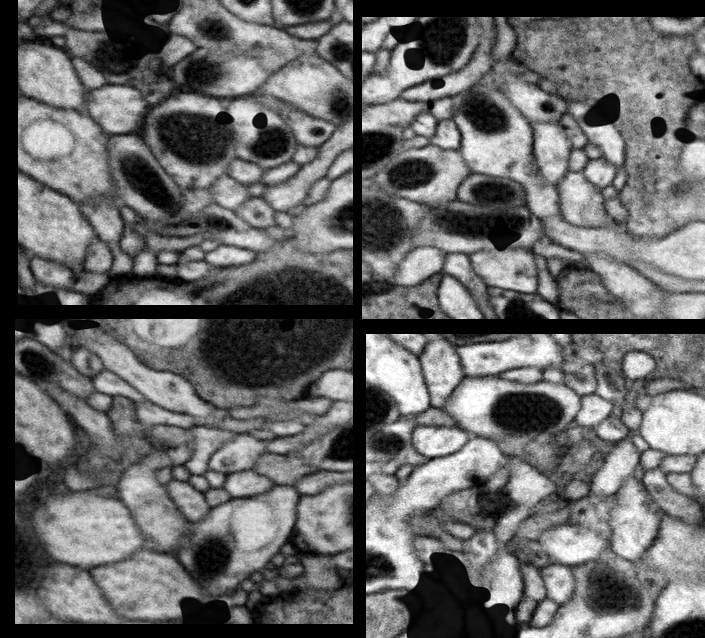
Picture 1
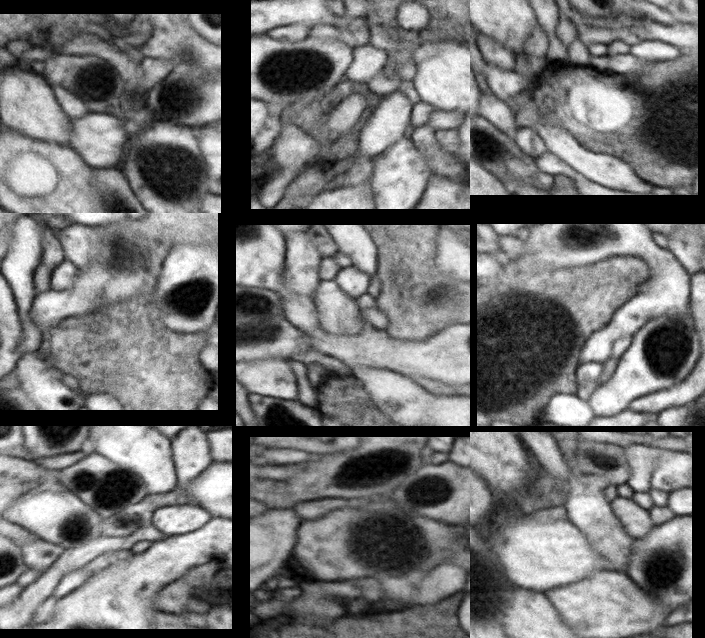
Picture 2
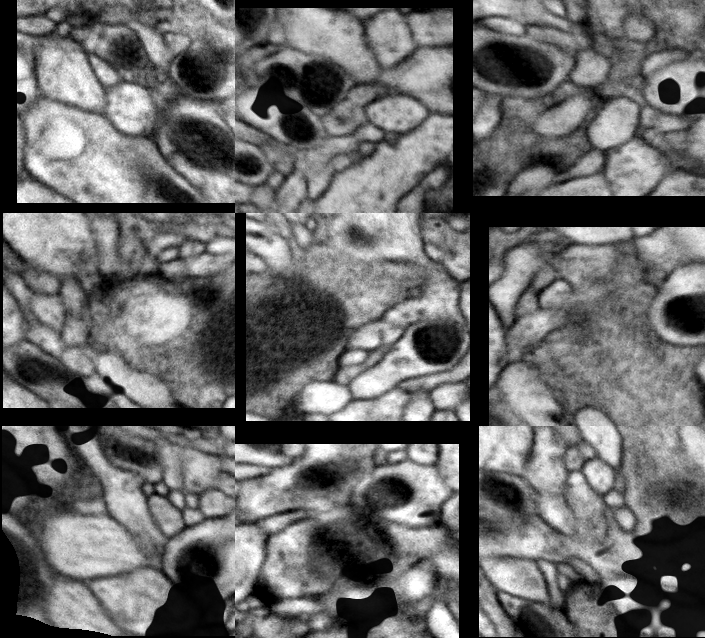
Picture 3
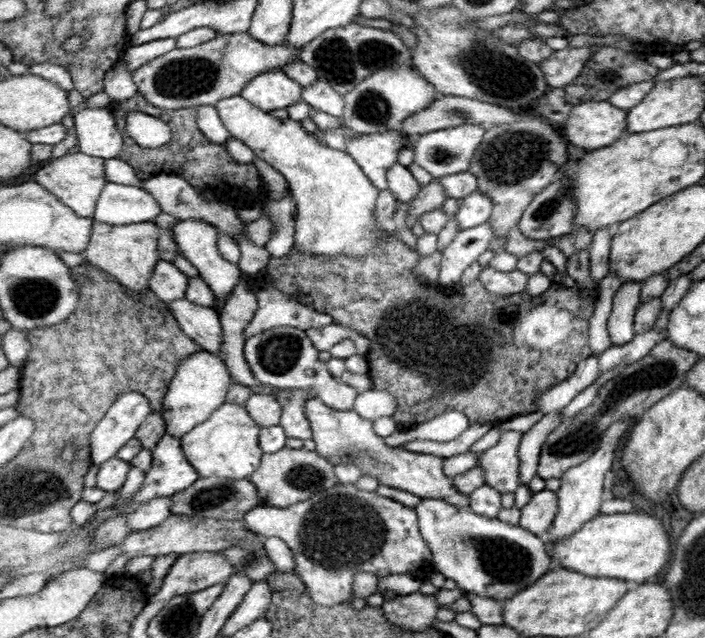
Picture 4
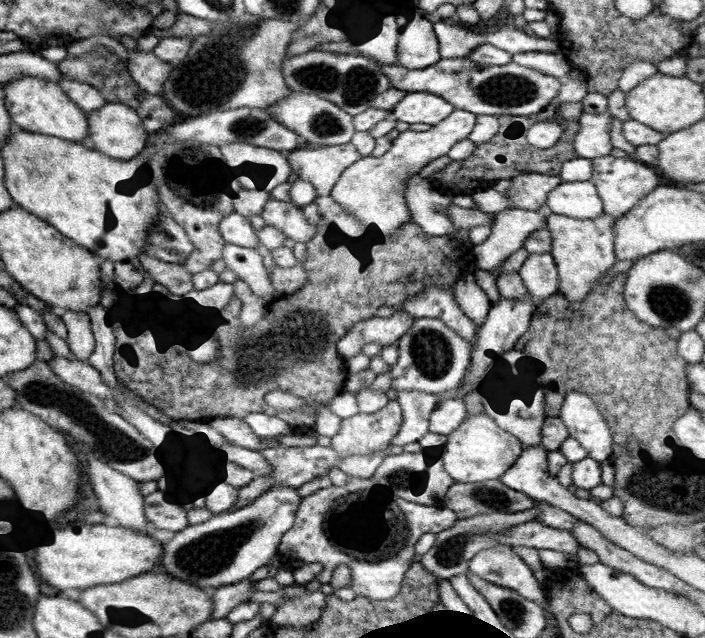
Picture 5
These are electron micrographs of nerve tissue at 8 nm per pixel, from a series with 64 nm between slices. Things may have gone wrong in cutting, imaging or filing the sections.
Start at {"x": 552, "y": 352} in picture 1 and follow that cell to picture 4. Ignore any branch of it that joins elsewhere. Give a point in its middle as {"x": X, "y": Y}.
{"x": 235, "y": 15}

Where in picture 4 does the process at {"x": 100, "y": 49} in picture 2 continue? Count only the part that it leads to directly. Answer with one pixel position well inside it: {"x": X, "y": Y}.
{"x": 566, "y": 66}

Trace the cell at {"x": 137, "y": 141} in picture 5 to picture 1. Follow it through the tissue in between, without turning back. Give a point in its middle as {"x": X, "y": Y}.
{"x": 116, "y": 110}

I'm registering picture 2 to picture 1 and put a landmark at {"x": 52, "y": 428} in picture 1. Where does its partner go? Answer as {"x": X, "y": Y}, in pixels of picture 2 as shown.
{"x": 503, "y": 449}

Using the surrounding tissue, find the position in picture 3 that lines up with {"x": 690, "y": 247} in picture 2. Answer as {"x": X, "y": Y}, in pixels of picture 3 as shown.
{"x": 458, "y": 257}

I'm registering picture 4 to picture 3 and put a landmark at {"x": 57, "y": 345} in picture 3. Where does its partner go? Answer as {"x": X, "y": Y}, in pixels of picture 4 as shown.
{"x": 638, "y": 345}

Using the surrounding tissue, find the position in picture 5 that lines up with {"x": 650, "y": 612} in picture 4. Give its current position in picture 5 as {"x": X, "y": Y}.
{"x": 51, "y": 621}

